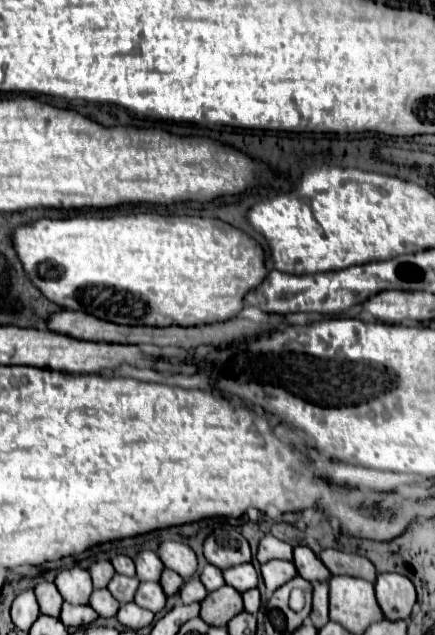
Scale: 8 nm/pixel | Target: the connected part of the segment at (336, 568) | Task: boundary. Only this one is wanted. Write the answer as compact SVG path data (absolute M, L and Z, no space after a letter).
M324 549L320 553L322 563L328 567L332 575L350 575L350 577L362 577L370 583L376 581L376 569L374 565L356 553L344 553L338 549Z

